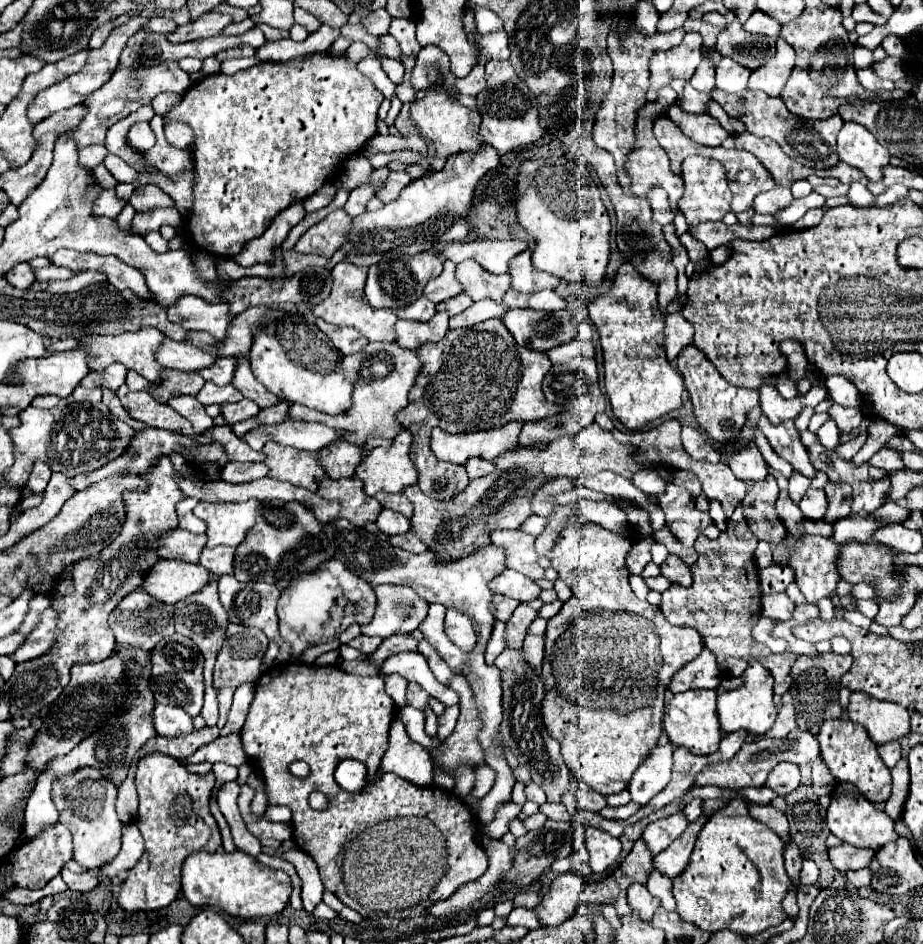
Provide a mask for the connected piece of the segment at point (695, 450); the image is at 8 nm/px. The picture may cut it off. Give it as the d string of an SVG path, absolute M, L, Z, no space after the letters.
M685 426L683 428L683 444L685 444L685 450L689 450L689 454L693 458L705 458L705 460L711 460L711 462L721 460L721 452L715 450L709 436L705 432L701 432L699 428Z

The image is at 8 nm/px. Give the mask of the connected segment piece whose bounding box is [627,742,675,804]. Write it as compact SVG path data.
M657 744L647 758L639 764L639 768L635 770L631 782L629 782L629 792L633 796L633 802L639 804L647 804L653 796L657 796L665 784L671 780L671 752L673 752L673 744Z

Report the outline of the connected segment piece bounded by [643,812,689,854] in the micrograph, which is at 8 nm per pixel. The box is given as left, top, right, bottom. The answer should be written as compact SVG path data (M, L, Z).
M677 812L663 820L651 822L643 832L643 840L647 842L647 846L653 854L659 854L661 850L665 850L669 846L669 842L673 842L677 836L681 836L685 832L687 824L689 824L689 820L685 818L685 814Z

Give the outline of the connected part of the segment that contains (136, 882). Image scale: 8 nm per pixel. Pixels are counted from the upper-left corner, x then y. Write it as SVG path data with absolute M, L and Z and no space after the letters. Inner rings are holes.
M147 754L137 762L135 784L139 792L137 828L145 838L145 856L129 870L117 902L127 912L147 912L169 906L177 898L183 860L191 852L215 852L221 846L221 834L209 812L209 798L215 784L213 772L191 774L181 762L167 754Z

